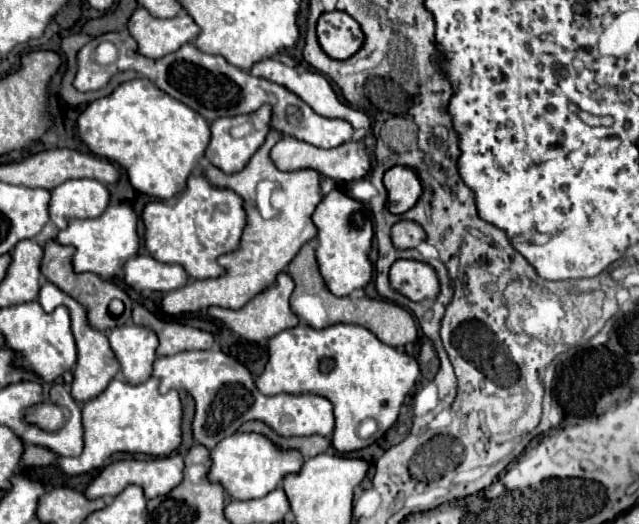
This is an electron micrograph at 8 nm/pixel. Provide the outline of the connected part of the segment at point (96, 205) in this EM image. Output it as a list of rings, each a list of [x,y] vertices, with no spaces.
[[[69,179],[51,191],[49,217],[57,229],[65,229],[67,219],[99,217],[109,205],[109,191],[93,179]]]

